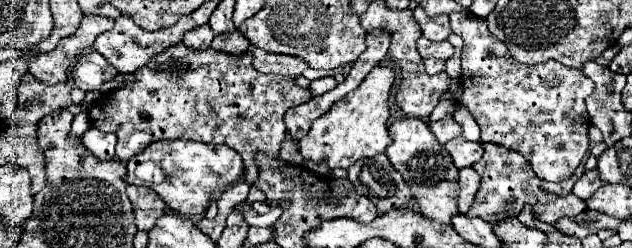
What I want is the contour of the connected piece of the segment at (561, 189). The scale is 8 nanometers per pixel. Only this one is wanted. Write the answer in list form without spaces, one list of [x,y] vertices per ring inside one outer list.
[[[576,170],[568,180],[564,180],[564,182],[556,182],[556,184],[542,182],[542,188],[544,188],[544,190],[548,190],[548,192],[554,192],[556,196],[566,196],[566,194],[570,194],[570,192],[572,192],[572,186],[574,186],[574,182],[582,176],[582,172],[584,172],[584,170]]]

